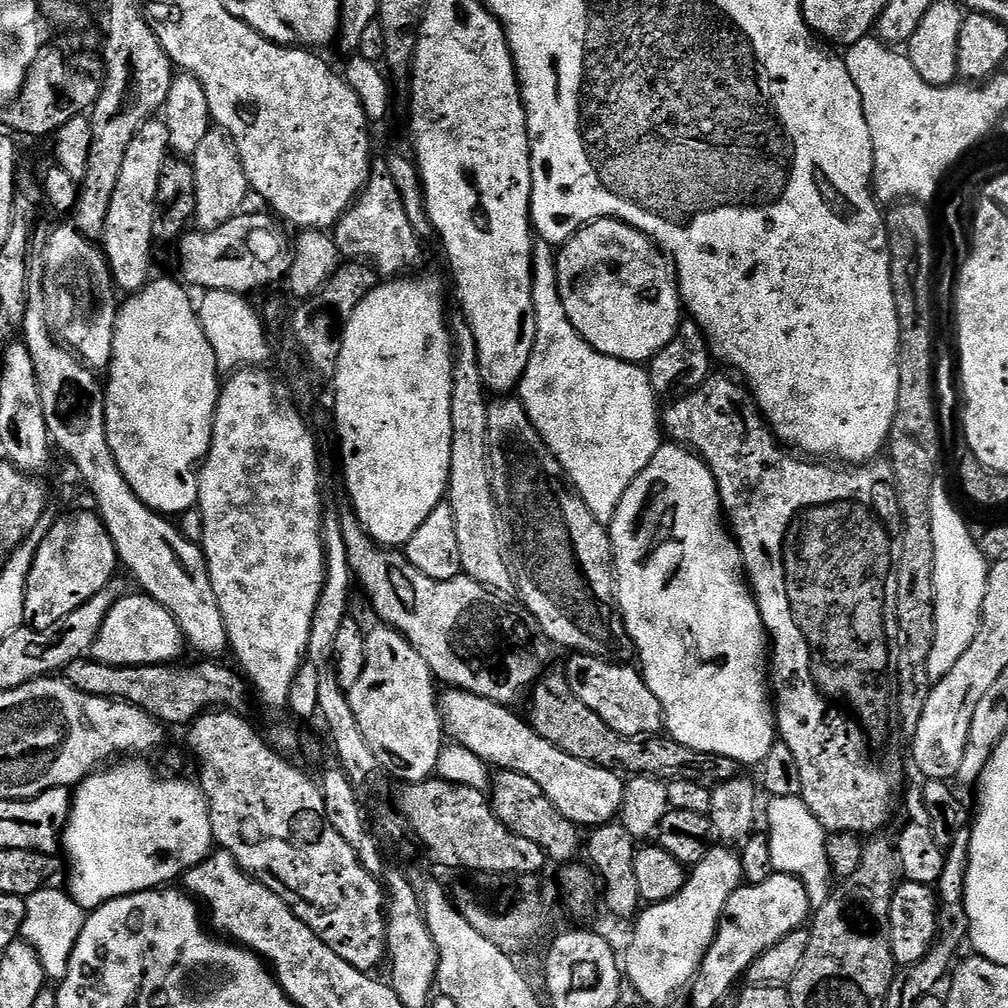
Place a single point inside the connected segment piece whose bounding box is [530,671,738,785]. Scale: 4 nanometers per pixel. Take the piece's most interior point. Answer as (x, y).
(558, 715)

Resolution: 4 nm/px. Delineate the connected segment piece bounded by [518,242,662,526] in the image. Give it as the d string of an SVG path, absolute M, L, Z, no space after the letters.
M543 242L533 243L532 293L534 294L534 326L536 327L536 337L534 338L534 350L530 354L530 362L526 366L524 376L520 380L518 396L524 402L526 414L530 414L530 422L536 427L538 434L544 439L546 446L552 451L554 458L562 466L564 475L568 477L572 487L576 489L576 494L582 498L586 511L590 515L593 515L597 522L608 526L611 525L614 514L618 510L618 502L622 502L622 494L626 494L626 490L630 490L634 478L638 478L638 474L642 474L642 470L648 468L650 458L654 458L654 454L660 449L662 443L662 412L659 407L656 409L658 397L656 391L652 388L647 371L641 365L631 364L618 358L610 358L606 354L594 350L594 346L590 346L590 342L586 342L582 338L582 334L578 334L578 330L574 330L574 326L566 314L566 306L560 297L558 252L551 244Z

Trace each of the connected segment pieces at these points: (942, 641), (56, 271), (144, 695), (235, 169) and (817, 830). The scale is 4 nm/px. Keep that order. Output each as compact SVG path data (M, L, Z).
M937 486L932 489L932 529L934 530L934 594L936 595L936 629L934 630L934 646L930 650L930 678L933 682L941 680L950 670L954 670L957 662L970 650L970 642L980 629L980 611L982 602L986 598L986 586L988 585L989 561L984 559L980 552L977 537L972 537L966 521L960 517L958 509L952 505L952 500Z
M68 224L54 229L48 240L48 269L44 272L48 279L48 322L65 348L75 352L89 368L104 370L112 363L118 289L104 248Z
M81 658L75 660L73 664L69 664L66 669L66 679L69 684L73 684L78 690L82 690L87 696L106 696L110 700L127 700L128 703L143 708L145 712L149 712L150 715L156 717L157 720L163 722L165 725L171 726L171 724L184 724L184 726L191 725L193 720L203 716L205 712L209 710L231 710L237 714L243 713L244 707L248 704L248 692L250 696L250 685L243 675L235 667L227 668L226 665L220 664L224 662L200 662L204 664L192 664L189 668L176 668L180 666L169 666L167 664L139 664L138 666L122 666L121 668L115 668L109 664L103 664L97 660L91 658Z
M210 128L192 157L192 165L197 198L194 220L196 224L198 222L197 227L201 231L216 229L239 215L245 207L244 200L247 195L249 196L250 189L245 171L242 170L241 160L227 133L217 128Z
M799 796L790 798L771 797L768 804L768 829L766 835L770 846L772 867L776 872L785 872L788 876L798 878L806 886L808 900L813 906L825 904L832 895L834 877L832 867L826 858L826 846L829 833L810 814L806 802Z

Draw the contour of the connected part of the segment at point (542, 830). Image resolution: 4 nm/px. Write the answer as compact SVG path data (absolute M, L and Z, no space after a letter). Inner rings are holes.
M497 771L490 782L490 803L495 816L508 830L538 843L551 861L565 864L577 859L578 848L582 846L579 827L566 819L530 778L517 772Z

